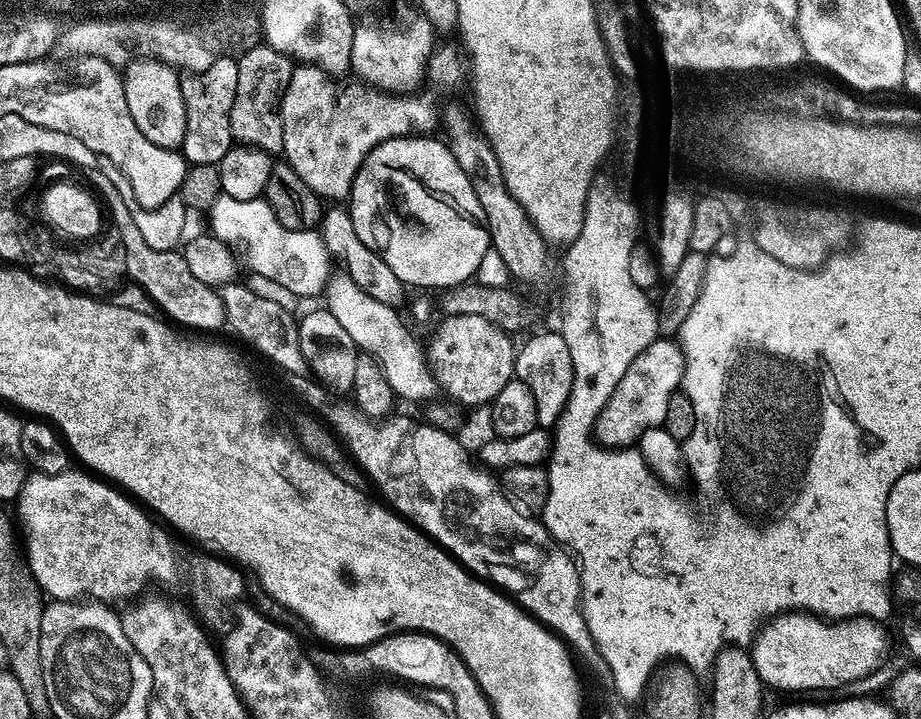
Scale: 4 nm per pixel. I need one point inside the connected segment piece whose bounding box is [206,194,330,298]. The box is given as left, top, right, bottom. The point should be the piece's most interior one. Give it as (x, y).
(298, 260)

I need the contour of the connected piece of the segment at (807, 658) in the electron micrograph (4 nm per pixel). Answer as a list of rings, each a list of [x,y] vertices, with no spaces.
[[[794,610],[781,614],[757,633],[751,647],[752,661],[761,683],[782,692],[843,689],[850,681],[861,679],[879,669],[886,640],[881,628],[870,618],[827,622]]]

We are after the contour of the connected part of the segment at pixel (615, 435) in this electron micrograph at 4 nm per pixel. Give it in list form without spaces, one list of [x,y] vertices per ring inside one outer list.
[[[672,338],[653,339],[641,351],[622,380],[608,405],[596,419],[594,436],[604,446],[628,446],[639,441],[640,435],[648,428],[659,428],[668,416],[668,399],[681,387],[684,378],[684,351]]]

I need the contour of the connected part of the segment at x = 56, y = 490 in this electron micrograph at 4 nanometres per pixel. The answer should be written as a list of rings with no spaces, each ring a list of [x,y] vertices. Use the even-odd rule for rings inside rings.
[[[33,471],[18,497],[20,518],[29,531],[28,566],[41,590],[52,600],[80,602],[87,598],[112,606],[115,600],[138,595],[151,580],[170,583],[176,576],[176,548],[163,532],[165,529],[159,523],[152,524],[153,517],[131,495],[87,471],[79,471],[62,474]]]

